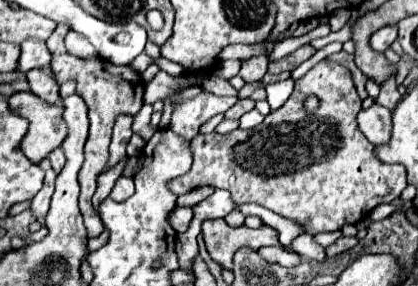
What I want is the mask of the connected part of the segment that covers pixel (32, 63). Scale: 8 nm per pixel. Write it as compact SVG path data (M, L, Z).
M24 41L22 53L18 59L18 71L30 71L36 67L50 67L50 51L46 43L40 41Z

